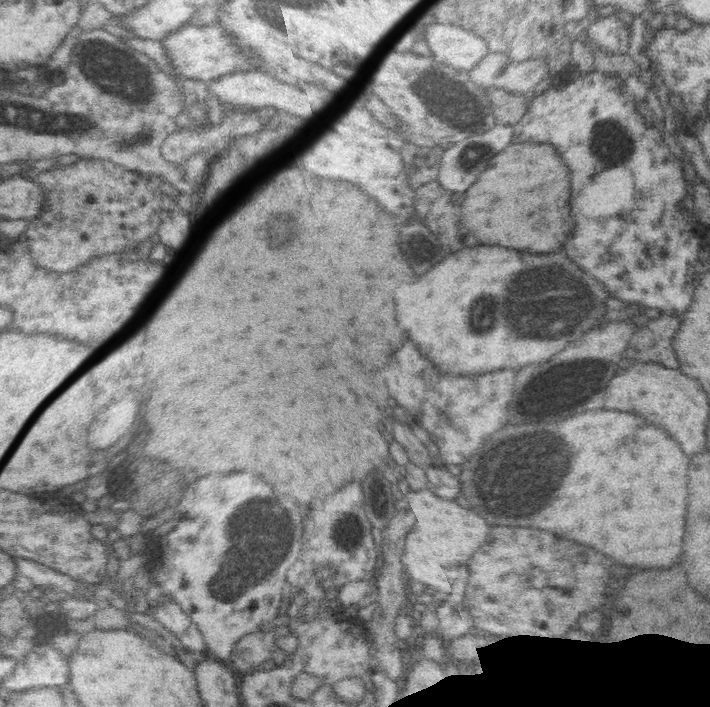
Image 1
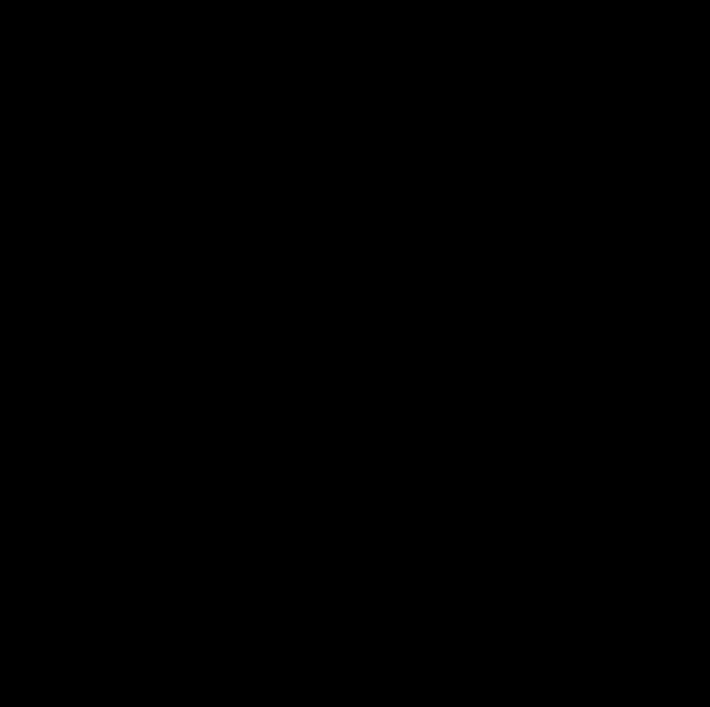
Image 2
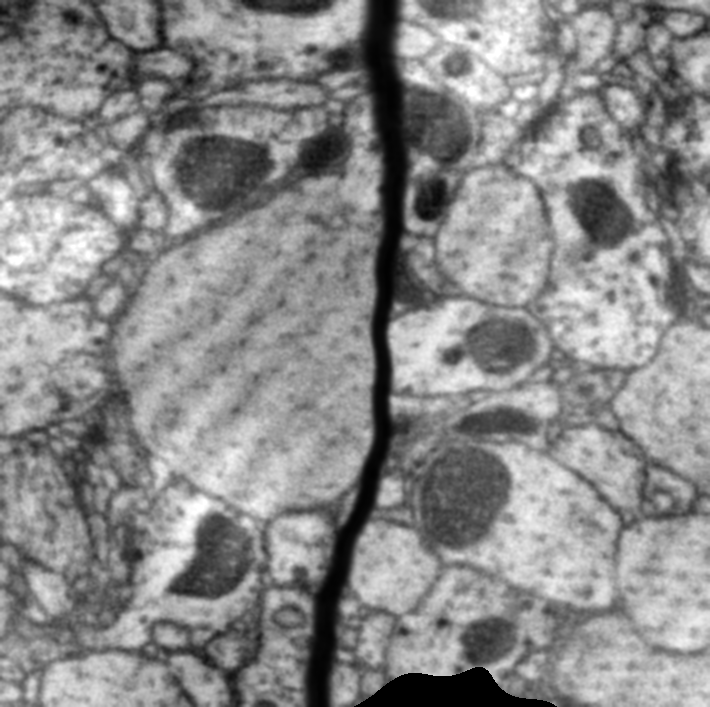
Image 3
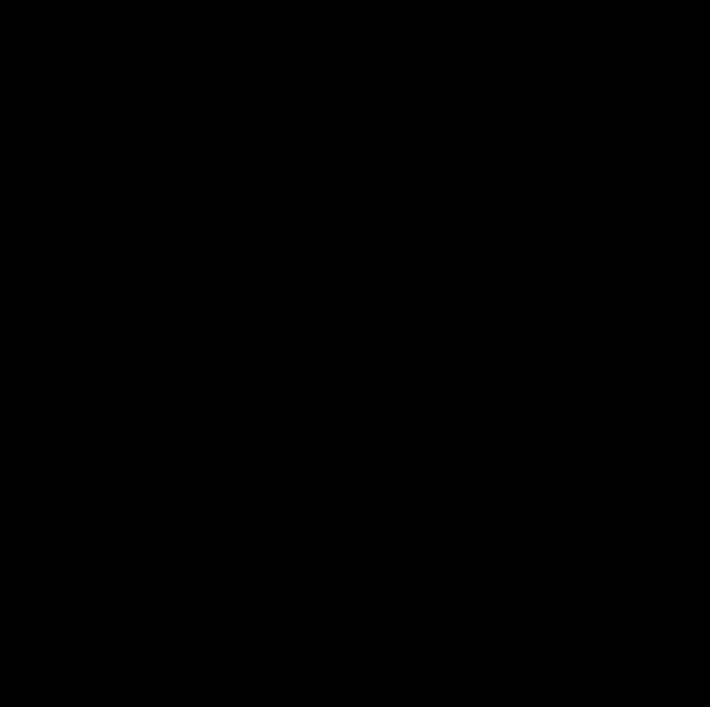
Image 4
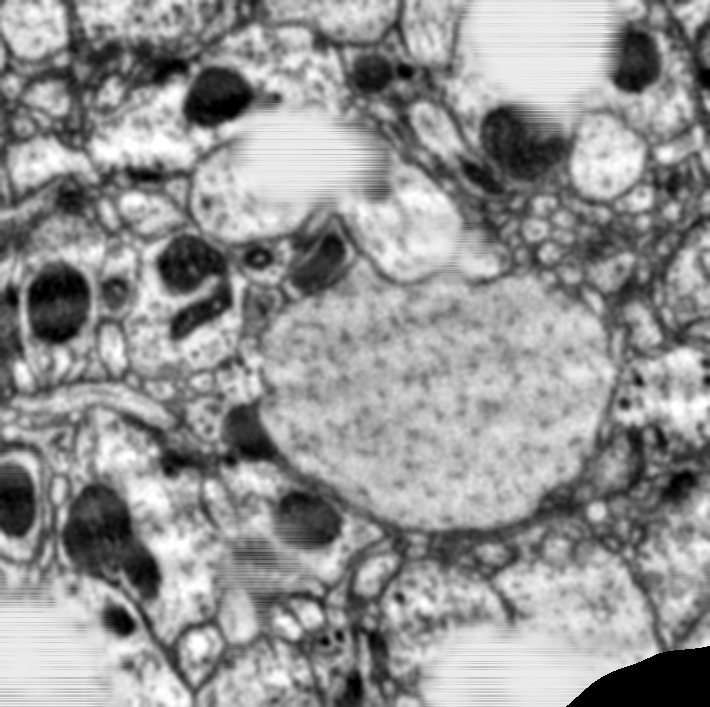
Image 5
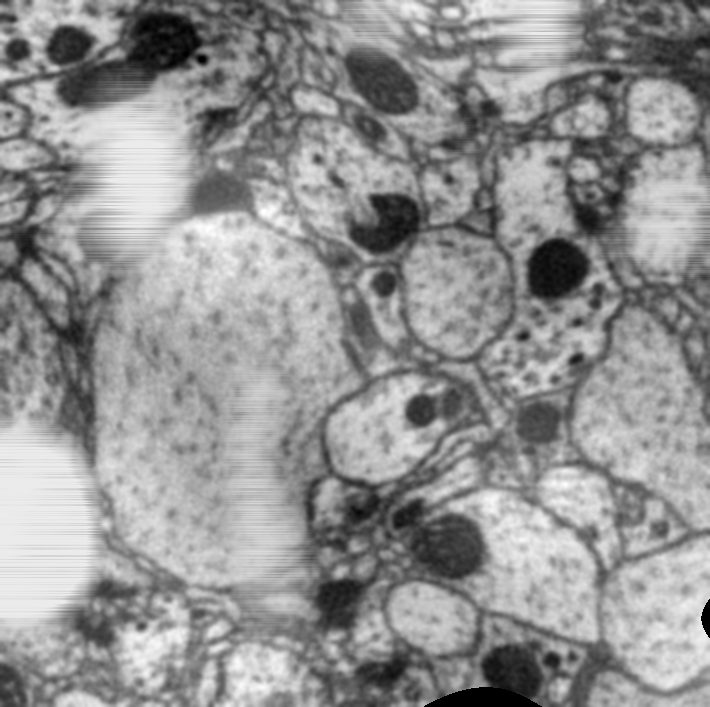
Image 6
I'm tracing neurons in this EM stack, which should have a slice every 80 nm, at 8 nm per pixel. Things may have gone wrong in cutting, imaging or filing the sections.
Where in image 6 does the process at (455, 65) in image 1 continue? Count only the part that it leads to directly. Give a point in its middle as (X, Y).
(305, 100)

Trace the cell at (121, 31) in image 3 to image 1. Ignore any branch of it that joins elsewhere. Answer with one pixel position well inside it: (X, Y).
(207, 50)

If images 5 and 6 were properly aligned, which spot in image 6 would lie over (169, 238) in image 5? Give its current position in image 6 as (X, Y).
(421, 201)

